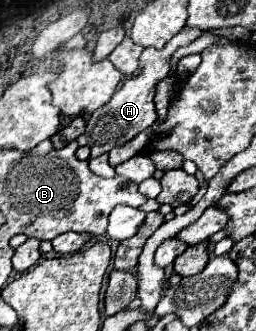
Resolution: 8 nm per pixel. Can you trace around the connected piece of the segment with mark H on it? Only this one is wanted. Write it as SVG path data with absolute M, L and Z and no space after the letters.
M183 26L183 30L179 30L179 34L175 34L171 38L171 42L167 42L167 46L163 46L161 50L157 48L145 48L143 54L141 54L141 74L131 78L131 80L125 80L123 86L111 96L111 100L101 106L99 110L95 110L91 116L89 116L89 122L87 122L87 130L85 130L85 136L89 140L89 148L91 148L91 158L93 156L99 156L103 152L109 152L111 148L115 146L123 146L125 142L133 140L139 132L147 130L155 120L157 120L157 110L155 110L155 102L153 102L153 96L155 96L155 86L169 74L171 70L171 64L169 60L173 58L175 50L181 48L181 46L187 46L191 44L193 40L197 40L203 32L199 28L189 28L189 26Z

